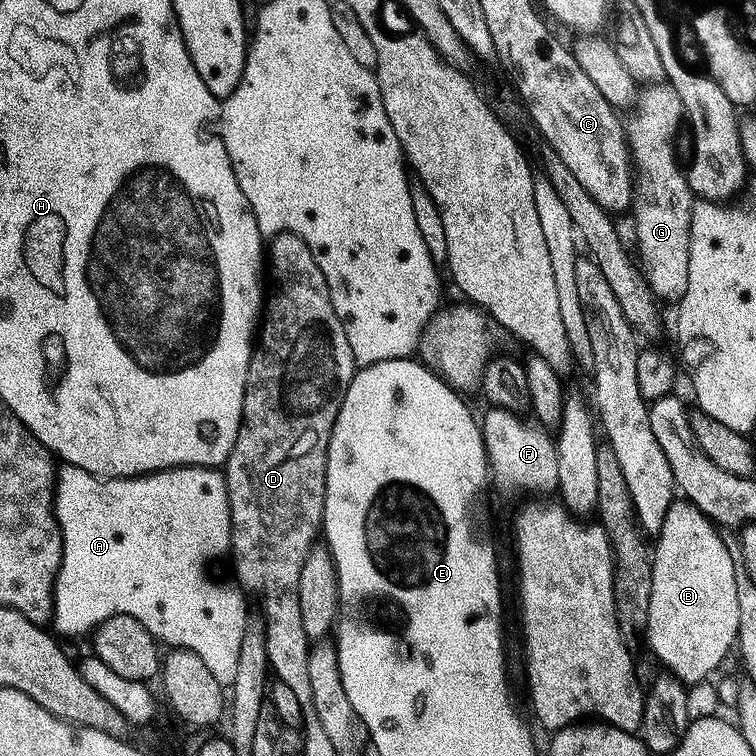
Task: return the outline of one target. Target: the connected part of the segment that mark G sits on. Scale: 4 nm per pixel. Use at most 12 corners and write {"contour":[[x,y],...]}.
{"contour":[[667,82],[626,120],[635,251],[657,301],[690,278],[692,187]]}

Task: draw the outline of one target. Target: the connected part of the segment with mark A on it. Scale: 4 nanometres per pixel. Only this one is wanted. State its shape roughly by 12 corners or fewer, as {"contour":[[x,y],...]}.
{"contour":[[223,471],[56,474],[51,627],[129,616],[235,682]]}

